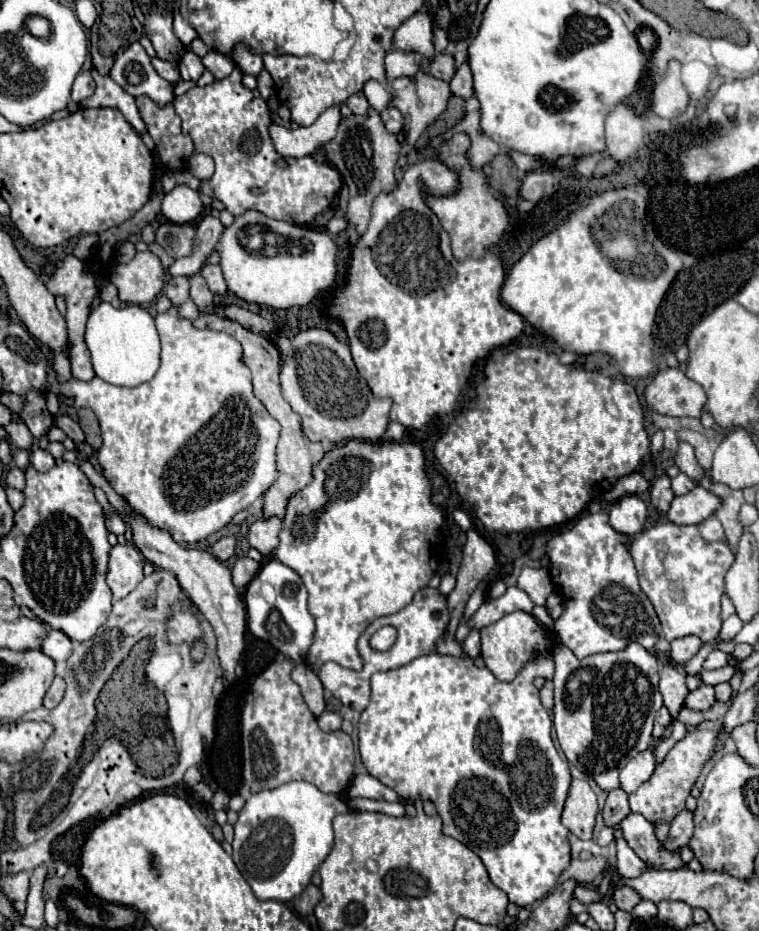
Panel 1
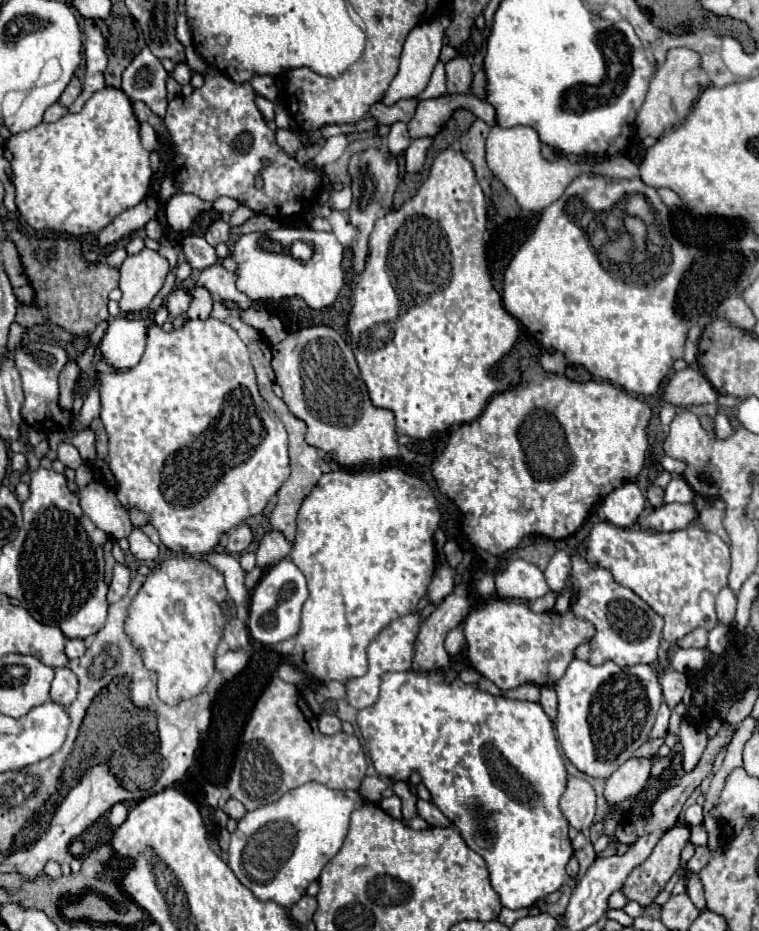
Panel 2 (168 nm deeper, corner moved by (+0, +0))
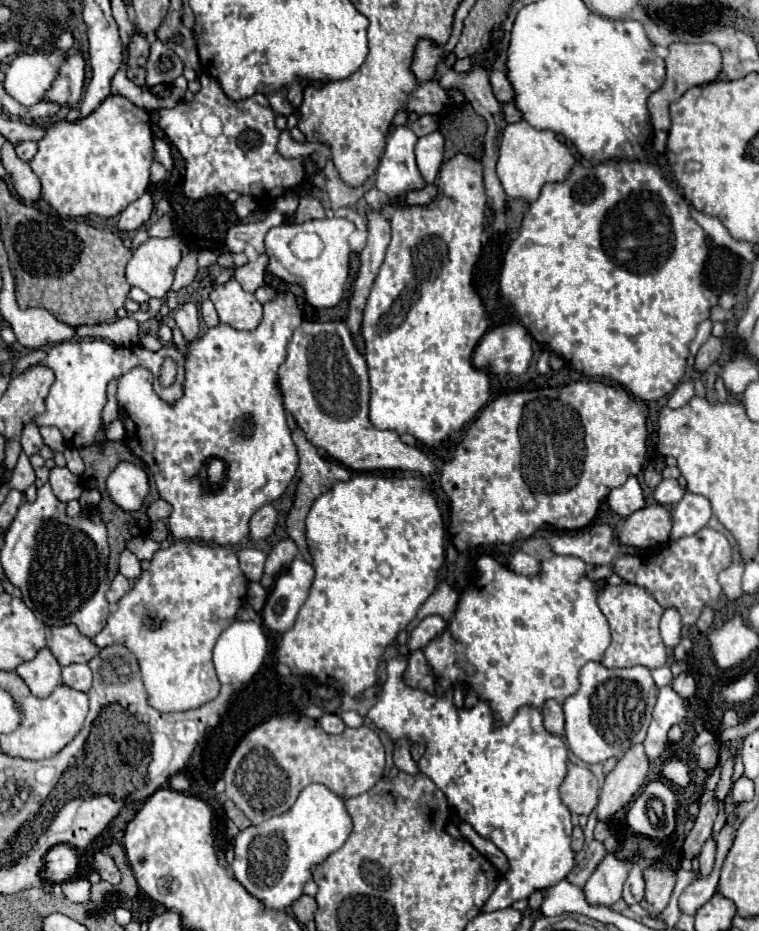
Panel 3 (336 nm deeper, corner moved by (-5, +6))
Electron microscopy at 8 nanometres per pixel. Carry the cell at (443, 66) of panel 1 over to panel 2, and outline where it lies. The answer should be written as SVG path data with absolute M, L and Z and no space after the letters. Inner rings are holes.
M456 56L446 62L446 88L448 92L470 92L472 70L464 56Z

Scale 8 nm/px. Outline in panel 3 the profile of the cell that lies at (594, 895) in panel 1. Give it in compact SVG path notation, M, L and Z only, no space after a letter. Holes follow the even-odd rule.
M635 864L629 870L629 878L623 886L623 900L628 905L640 903L645 896L645 880L643 880L643 870L639 864Z

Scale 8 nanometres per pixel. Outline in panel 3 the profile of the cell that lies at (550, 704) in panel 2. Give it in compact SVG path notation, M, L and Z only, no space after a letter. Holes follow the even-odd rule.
M547 700L543 706L543 724L547 732L563 736L563 708L555 700Z

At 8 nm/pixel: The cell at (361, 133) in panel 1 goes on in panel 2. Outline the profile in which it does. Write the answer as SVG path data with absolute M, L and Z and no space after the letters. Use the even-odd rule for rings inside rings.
M368 148L356 156L350 156L348 162L348 174L352 180L352 206L350 206L350 224L356 230L356 236L352 240L352 252L354 252L354 270L356 274L364 268L364 260L368 256L368 236L374 228L374 222L388 214L392 210L392 198L394 190L398 186L398 162L388 150L380 148Z

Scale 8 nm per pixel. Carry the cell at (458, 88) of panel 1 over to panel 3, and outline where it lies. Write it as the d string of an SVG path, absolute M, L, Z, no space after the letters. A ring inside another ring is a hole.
M499 70L491 72L491 86L493 86L493 94L497 96L499 102L505 102L505 104L513 102L515 92L513 92L513 86L503 72L499 72Z

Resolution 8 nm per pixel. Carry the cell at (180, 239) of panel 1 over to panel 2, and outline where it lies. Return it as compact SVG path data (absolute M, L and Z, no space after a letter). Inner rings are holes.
M184 236L180 242L180 248L186 256L186 262L194 270L204 270L204 268L216 264L216 260L218 260L214 248L202 236Z

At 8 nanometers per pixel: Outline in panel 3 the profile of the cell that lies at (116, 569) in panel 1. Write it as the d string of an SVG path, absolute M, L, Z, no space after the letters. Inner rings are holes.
M117 574L117 576L113 578L113 582L111 582L109 592L107 592L107 600L109 600L111 604L115 604L115 602L119 602L129 590L131 590L131 582L129 582L123 574Z

